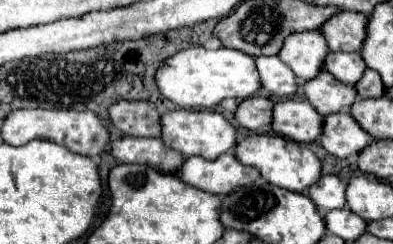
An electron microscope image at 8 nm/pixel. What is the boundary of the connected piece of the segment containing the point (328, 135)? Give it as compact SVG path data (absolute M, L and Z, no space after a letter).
M348 111L324 117L322 133L318 137L318 143L330 155L340 159L360 153L360 149L364 149L370 141L372 137L360 129L360 125L350 117Z

